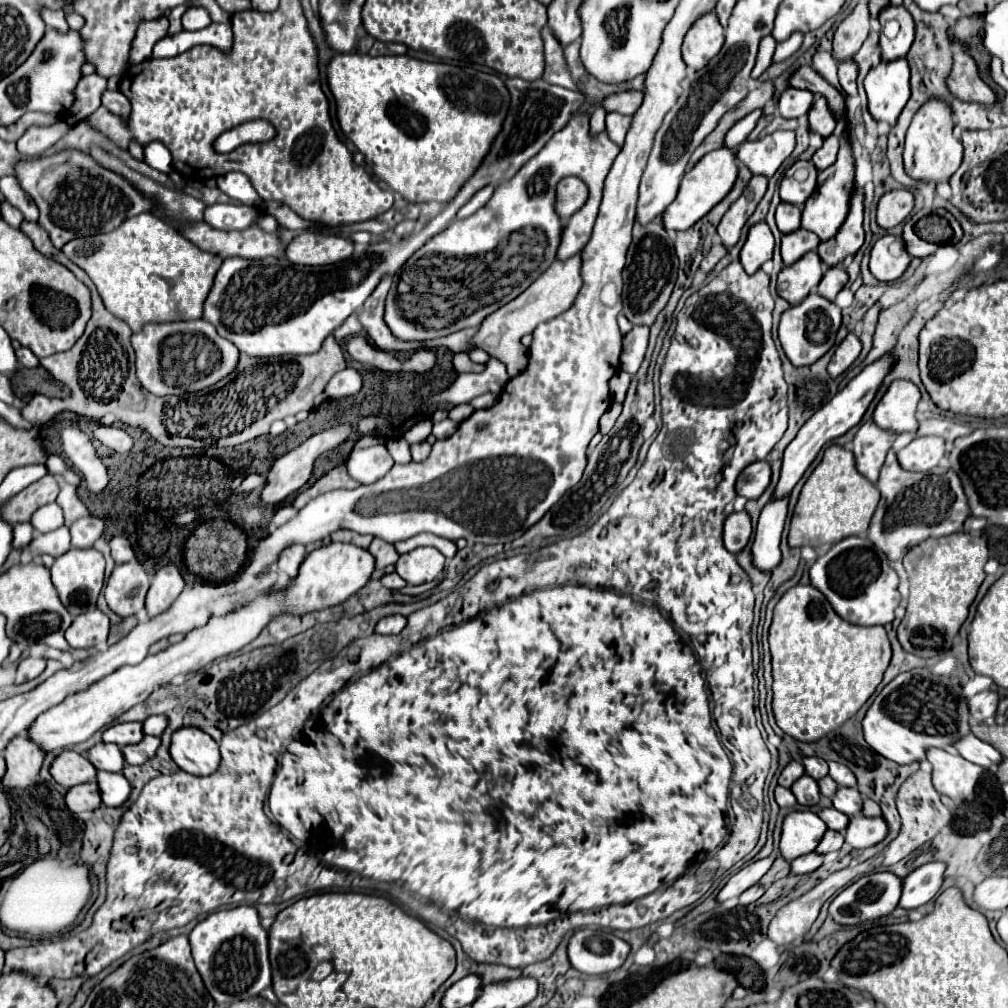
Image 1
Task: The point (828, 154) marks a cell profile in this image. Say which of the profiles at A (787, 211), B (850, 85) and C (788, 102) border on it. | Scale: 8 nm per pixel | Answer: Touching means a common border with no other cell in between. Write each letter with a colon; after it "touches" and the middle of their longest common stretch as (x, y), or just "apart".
A: apart
B: apart
C: apart

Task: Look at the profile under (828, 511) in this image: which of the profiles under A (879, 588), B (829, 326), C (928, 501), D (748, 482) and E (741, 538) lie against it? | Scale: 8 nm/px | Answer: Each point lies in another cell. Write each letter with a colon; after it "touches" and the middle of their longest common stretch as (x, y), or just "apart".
A: touches (846, 537)
B: apart
C: touches (879, 498)
D: apart
E: apart

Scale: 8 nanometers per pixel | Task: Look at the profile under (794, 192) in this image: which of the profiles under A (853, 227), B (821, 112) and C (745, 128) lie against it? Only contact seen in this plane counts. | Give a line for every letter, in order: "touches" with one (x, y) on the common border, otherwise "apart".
A: apart
B: apart
C: apart

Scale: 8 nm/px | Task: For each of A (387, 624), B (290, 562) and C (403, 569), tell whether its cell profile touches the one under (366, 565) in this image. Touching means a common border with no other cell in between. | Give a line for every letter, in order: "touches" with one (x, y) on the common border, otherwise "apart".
A: apart
B: touches (297, 569)
C: apart

